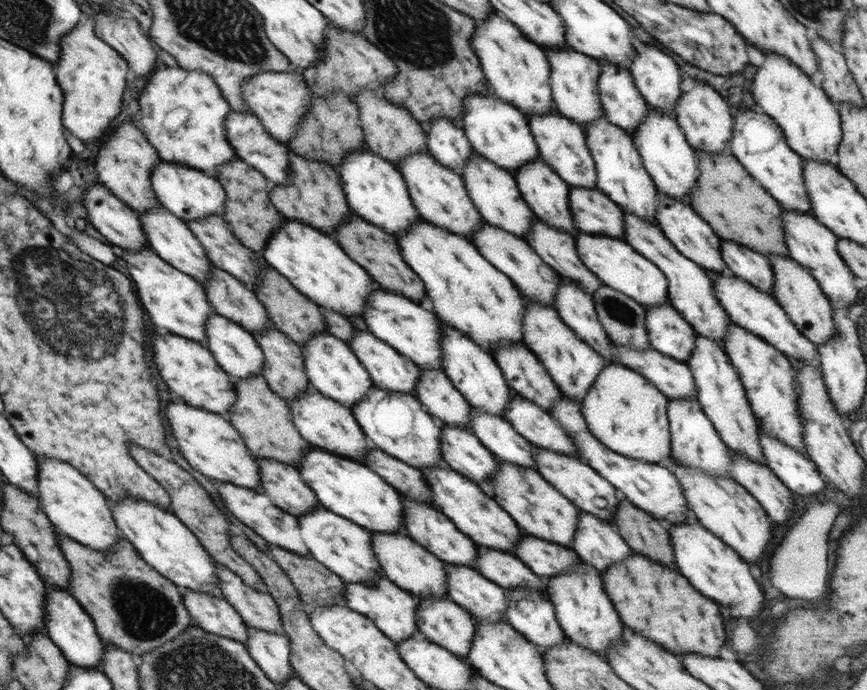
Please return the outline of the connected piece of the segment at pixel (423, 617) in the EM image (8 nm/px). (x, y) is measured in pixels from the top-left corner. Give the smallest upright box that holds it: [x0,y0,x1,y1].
[416,596,475,657]

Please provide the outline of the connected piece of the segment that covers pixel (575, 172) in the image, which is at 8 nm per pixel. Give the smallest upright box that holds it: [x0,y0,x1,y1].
[528,111,597,187]

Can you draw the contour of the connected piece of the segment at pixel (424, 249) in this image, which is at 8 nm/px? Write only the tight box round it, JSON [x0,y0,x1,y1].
[396,219,526,353]

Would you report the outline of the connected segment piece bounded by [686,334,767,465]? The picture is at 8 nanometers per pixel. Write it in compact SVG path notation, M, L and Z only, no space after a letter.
M695 335L695 347L686 363L695 380L697 401L720 438L732 451L757 463L767 465L759 443L759 426L746 396L746 390L729 356L710 337Z

